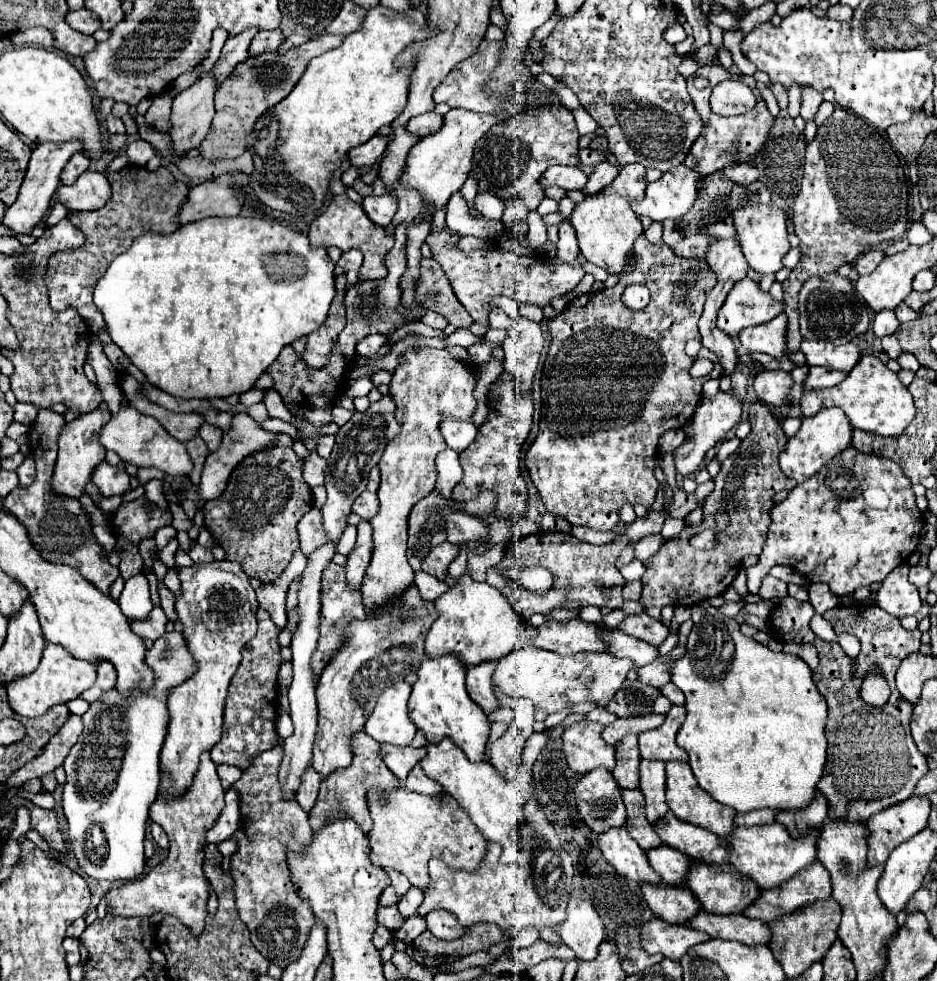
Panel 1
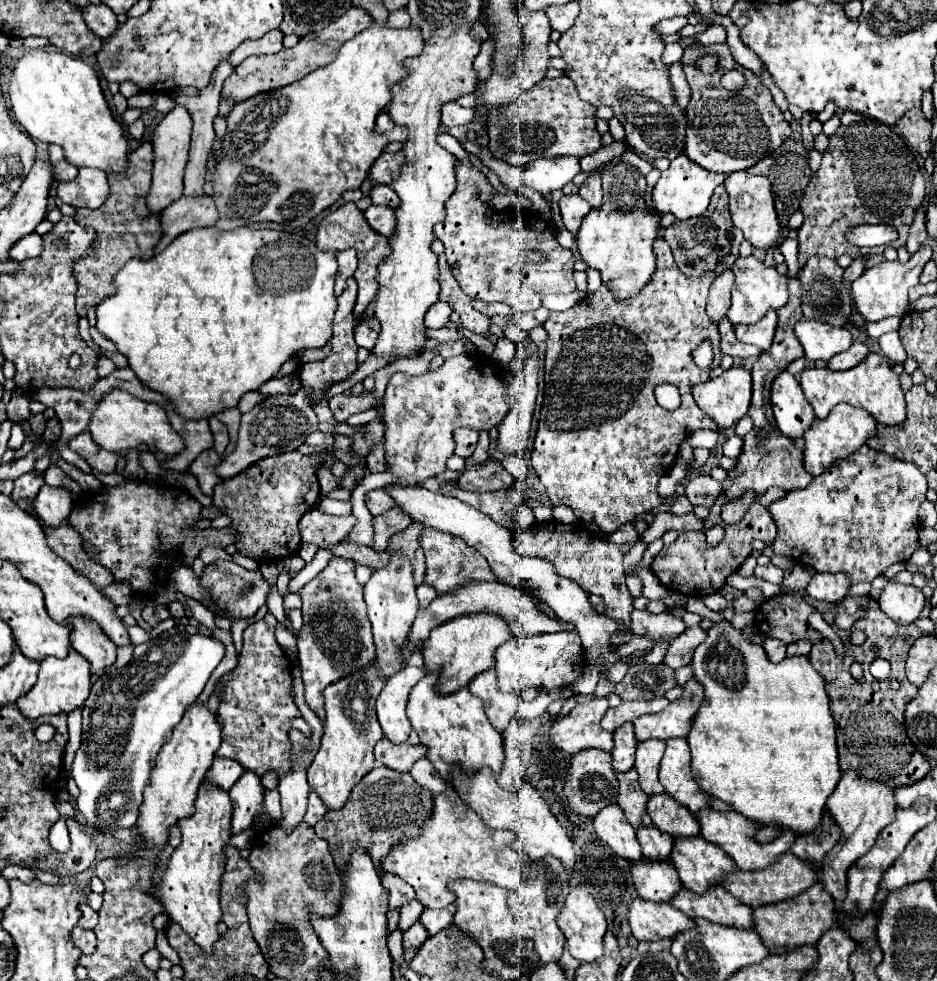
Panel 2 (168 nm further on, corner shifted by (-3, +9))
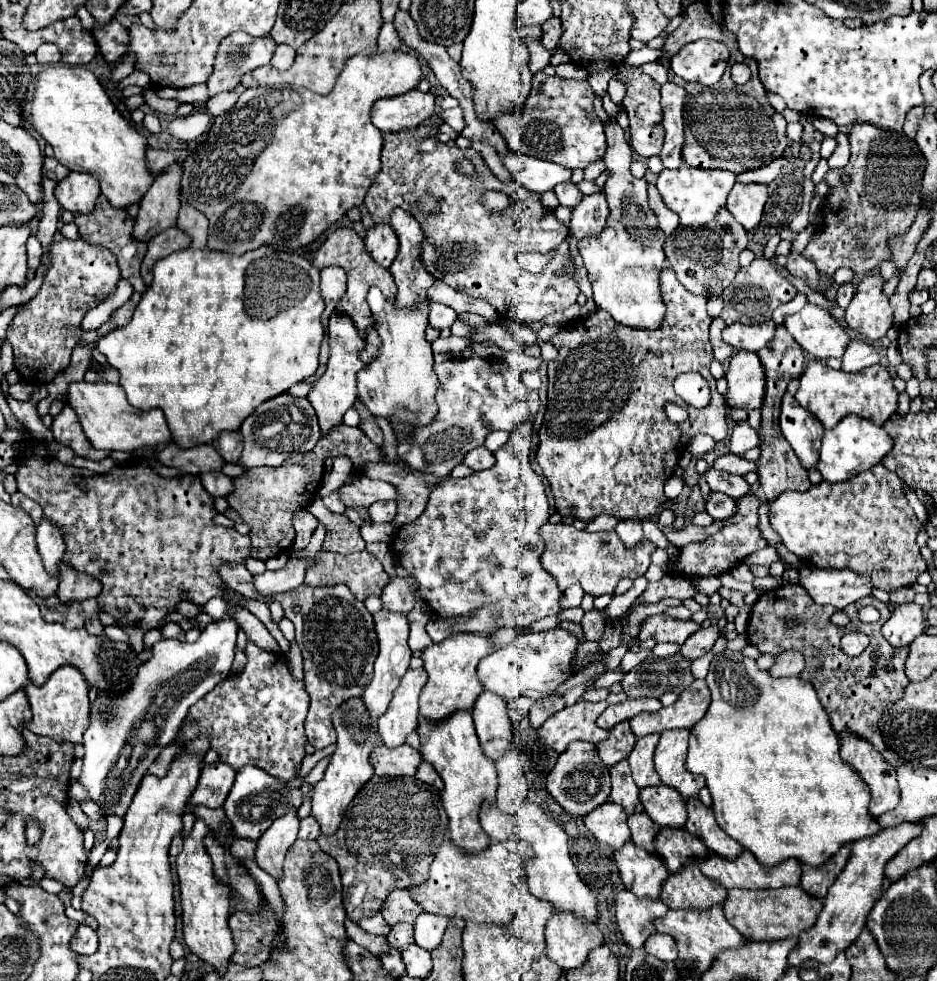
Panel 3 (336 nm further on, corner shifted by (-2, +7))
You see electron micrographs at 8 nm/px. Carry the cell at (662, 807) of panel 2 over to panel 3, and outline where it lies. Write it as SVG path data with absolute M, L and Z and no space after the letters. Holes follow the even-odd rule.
M659 785L651 789L641 789L639 797L645 807L645 813L659 827L671 827L671 829L685 827L685 821L687 821L685 801L679 799L679 793L675 793L675 789Z

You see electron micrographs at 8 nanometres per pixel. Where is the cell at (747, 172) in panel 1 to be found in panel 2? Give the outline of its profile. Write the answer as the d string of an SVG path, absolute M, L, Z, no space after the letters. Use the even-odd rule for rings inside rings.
M736 171L736 173L728 175L724 187L730 195L732 223L744 233L744 239L748 239L754 247L762 247L762 249L776 247L778 239L782 235L782 225L780 225L780 219L774 209L774 197L770 191L768 177L750 175L748 171Z

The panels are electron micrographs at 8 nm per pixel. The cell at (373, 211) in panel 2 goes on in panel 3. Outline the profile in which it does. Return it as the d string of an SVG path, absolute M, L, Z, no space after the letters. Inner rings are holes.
M377 223L373 229L367 229L365 245L375 261L379 261L383 267L389 267L395 259L395 253L399 251L399 239L397 233L391 229L391 225Z

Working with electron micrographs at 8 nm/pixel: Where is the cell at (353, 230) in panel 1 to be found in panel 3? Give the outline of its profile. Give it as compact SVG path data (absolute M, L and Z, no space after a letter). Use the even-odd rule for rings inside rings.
M339 227L339 229L331 231L331 233L327 235L327 239L321 243L321 247L317 249L315 259L313 259L313 265L319 267L319 269L321 269L321 267L327 267L327 265L339 265L339 267L343 267L343 269L347 271L347 277L349 277L347 293L345 293L345 297L339 301L337 311L347 313L347 315L353 319L359 335L365 337L365 329L367 329L369 325L373 325L373 321L371 321L371 311L369 311L369 305L367 305L367 299L365 299L365 297L367 297L367 289L369 289L371 285L379 285L379 289L383 289L383 293L387 293L387 297L395 299L397 287L395 287L395 281L393 281L389 269L383 267L383 265L379 265L375 259L371 259L369 251L365 249L363 239L361 239L361 237L357 235L357 231L351 229L351 227Z

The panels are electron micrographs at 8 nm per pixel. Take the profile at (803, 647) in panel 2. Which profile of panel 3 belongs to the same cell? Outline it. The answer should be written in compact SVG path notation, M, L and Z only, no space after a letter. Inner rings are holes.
M783 651L777 655L775 665L769 669L769 673L773 673L775 677L791 677L791 675L799 675L805 667L805 657L799 651Z

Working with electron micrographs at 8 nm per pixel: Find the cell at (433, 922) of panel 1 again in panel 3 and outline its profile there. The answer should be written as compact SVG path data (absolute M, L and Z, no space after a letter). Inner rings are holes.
M427 911L419 913L419 917L415 921L415 943L427 951L433 951L443 939L447 921L449 919L443 915L433 915Z

